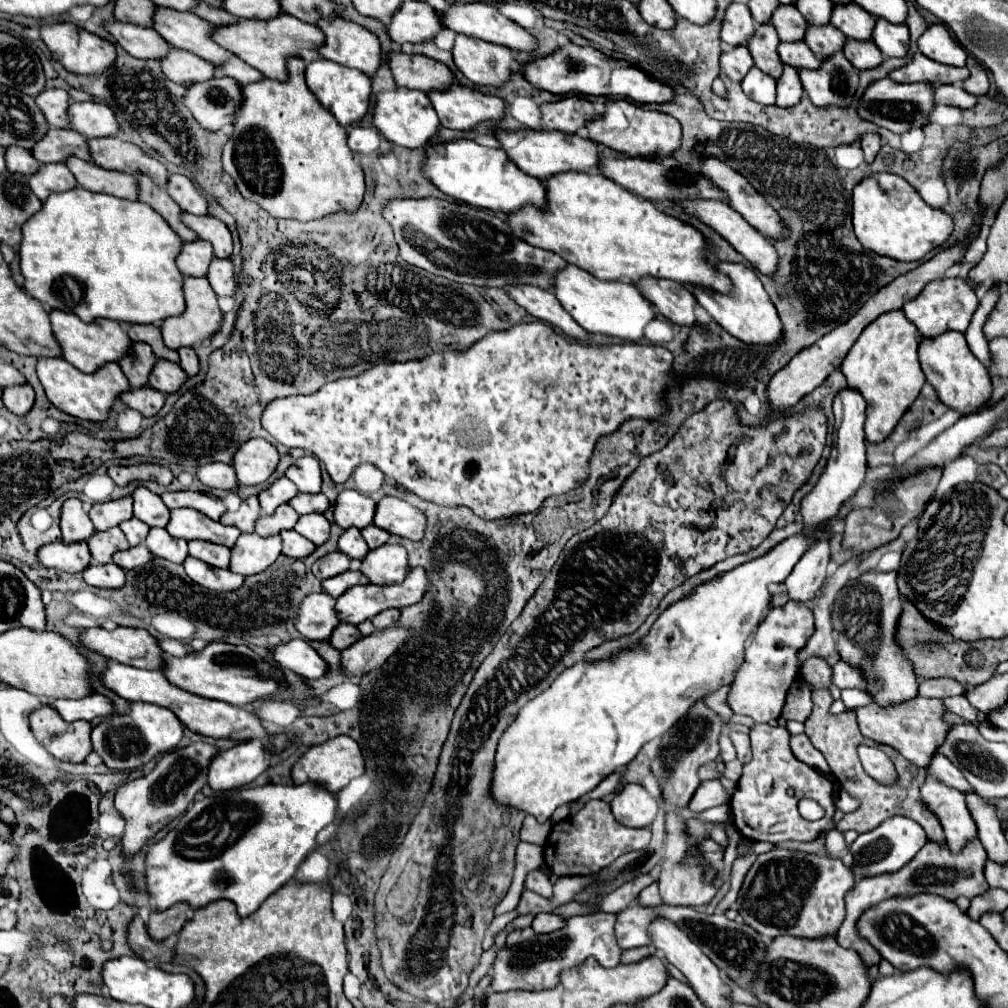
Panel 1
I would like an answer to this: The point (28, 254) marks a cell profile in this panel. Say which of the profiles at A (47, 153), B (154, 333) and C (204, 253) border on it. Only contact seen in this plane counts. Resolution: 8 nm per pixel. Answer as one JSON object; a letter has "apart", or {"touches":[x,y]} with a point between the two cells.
{"A":"apart","B":{"touches":[141,323]},"C":{"touches":[175,261]}}

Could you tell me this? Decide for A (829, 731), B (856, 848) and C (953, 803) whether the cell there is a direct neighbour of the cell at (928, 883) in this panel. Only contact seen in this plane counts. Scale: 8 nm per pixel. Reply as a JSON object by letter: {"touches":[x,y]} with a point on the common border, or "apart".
{"A":{"touches":[936,843]},"B":{"touches":[893,871]},"C":{"touches":[962,850]}}

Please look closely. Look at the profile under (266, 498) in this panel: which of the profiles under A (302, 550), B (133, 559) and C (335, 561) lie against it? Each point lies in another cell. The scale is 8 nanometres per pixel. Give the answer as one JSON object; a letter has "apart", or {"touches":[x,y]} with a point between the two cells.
{"A":"apart","B":"apart","C":"apart"}

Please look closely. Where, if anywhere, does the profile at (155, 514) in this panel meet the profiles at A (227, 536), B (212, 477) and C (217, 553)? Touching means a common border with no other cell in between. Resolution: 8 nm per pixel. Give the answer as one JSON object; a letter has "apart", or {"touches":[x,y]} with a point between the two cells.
{"A":{"touches":[168,518]},"B":"apart","C":"apart"}

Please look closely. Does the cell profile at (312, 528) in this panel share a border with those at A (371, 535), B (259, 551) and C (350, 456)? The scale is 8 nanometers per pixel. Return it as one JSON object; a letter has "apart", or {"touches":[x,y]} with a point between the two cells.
{"A":"apart","B":"apart","C":"apart"}

